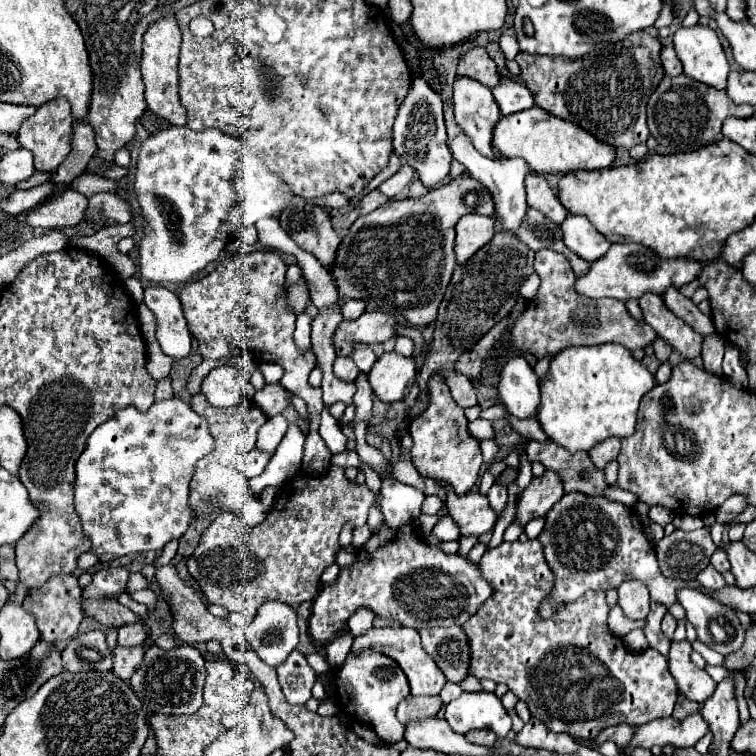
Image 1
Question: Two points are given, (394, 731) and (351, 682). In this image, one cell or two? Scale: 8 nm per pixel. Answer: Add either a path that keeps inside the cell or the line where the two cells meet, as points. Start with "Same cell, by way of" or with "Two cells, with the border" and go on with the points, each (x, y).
Same cell, by way of (375, 702)

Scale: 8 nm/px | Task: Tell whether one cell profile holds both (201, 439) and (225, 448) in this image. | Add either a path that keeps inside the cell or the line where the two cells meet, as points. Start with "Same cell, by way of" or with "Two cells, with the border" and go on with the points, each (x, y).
Two cells, with the border (190, 404), (191, 408), (199, 416), (205, 417), (209, 430), (216, 442), (214, 450), (207, 454), (194, 469), (190, 507), (195, 514)

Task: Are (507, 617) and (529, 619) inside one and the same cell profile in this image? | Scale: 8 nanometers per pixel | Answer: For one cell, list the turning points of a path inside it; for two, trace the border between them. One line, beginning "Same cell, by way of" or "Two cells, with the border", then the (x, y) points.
Same cell, by way of (515, 621)

